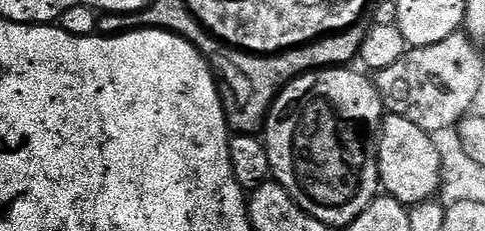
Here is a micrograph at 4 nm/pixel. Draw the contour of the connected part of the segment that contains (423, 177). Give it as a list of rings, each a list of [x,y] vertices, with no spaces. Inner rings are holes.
[[[387,114],[382,120],[380,134],[376,140],[378,149],[378,177],[380,187],[387,195],[399,199],[401,203],[413,205],[424,203],[439,194],[442,186],[443,152],[438,152],[434,144],[435,136],[412,125],[404,117]]]

